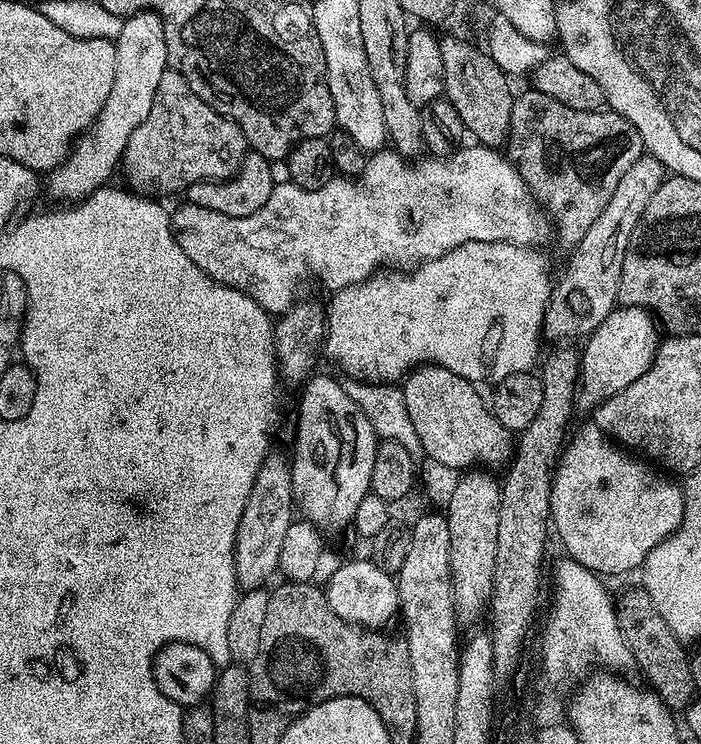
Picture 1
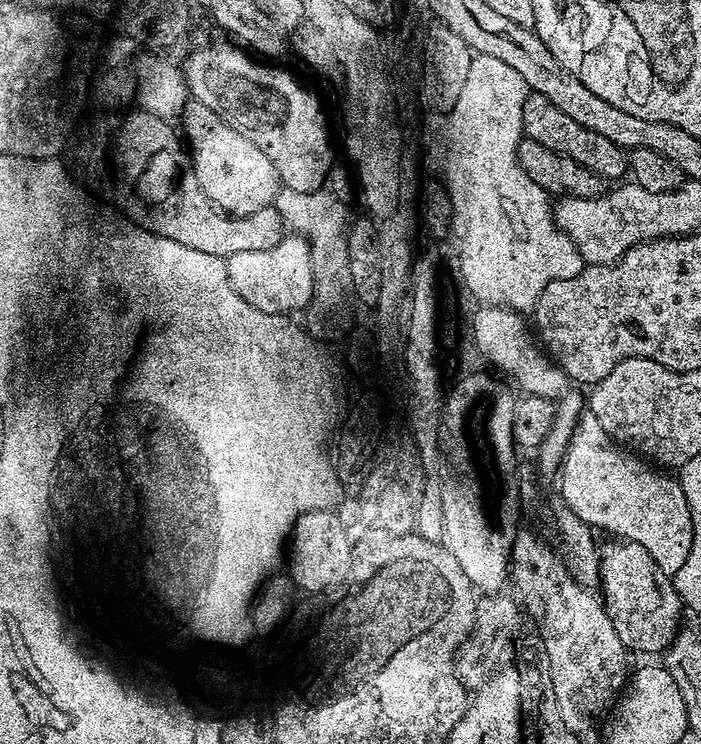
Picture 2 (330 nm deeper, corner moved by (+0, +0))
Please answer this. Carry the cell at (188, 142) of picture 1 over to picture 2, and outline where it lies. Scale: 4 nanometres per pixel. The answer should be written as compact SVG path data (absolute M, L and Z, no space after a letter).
M189 99L184 106L182 136L192 157L192 173L198 178L198 186L207 194L217 209L230 216L249 216L269 207L276 199L282 185L274 170L274 162L262 154L250 138L238 134L234 126L222 122L210 106Z

